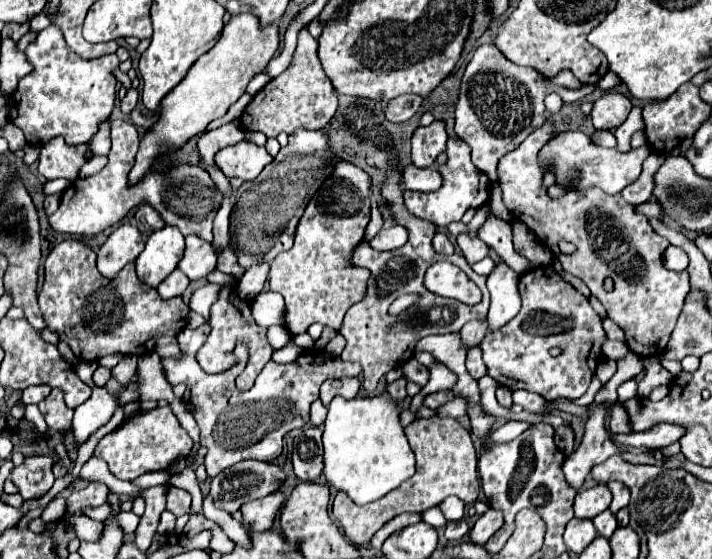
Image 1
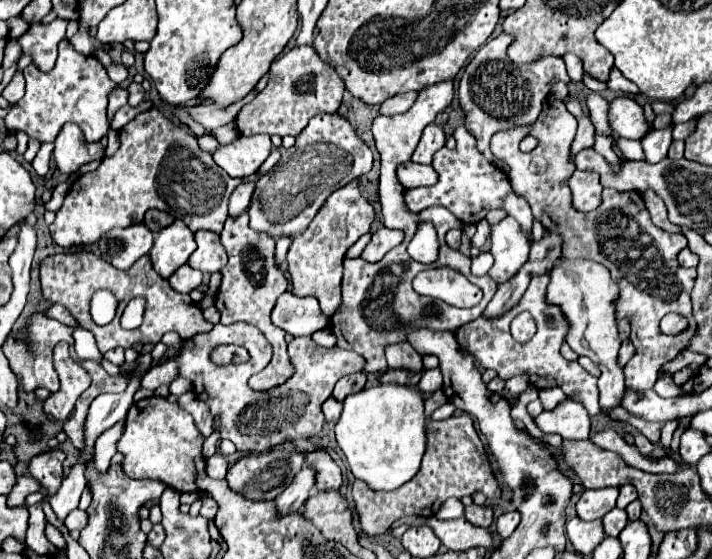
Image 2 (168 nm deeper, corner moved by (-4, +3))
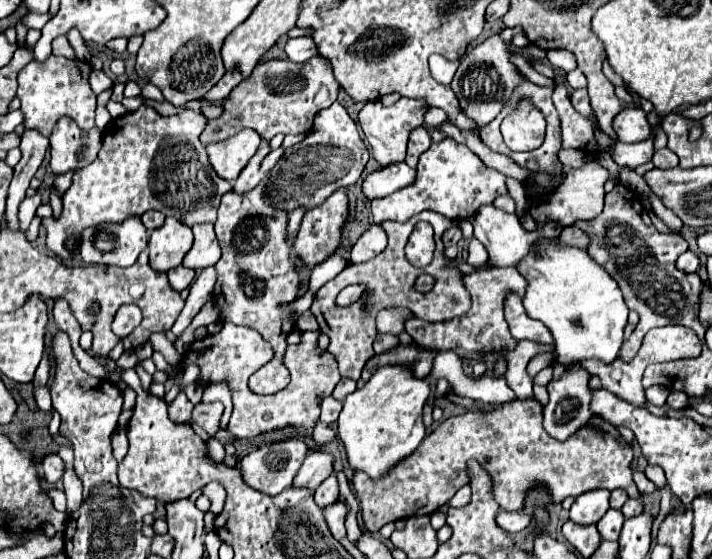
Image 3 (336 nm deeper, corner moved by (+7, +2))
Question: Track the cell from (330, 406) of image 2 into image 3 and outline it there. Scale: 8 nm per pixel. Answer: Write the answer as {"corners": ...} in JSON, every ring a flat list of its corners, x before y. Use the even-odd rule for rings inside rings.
{"corners":[[328,396,328,398,322,400,320,422,322,422,322,424,332,424,332,422,338,420,340,412,342,412,342,402,338,402,338,400,334,400,332,396]]}

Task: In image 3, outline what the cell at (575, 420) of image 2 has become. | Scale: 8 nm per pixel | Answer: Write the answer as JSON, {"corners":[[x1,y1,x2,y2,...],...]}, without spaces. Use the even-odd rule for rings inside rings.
{"corners":[[566,370,548,384,550,402,544,408,544,428,556,440,570,438,594,416,590,410,592,390,586,370]]}

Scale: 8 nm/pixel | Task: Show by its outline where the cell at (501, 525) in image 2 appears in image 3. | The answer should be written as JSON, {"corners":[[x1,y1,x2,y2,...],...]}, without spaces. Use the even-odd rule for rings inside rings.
{"corners":[[500,510,496,522,508,534,516,534,516,532,520,532,520,530,524,530,524,528,528,528,532,524,532,516,528,516,524,512,506,512,506,510]]}

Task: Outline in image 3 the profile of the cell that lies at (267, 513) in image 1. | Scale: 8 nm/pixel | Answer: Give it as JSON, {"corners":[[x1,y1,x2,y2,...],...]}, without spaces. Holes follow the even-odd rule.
{"corners":[[314,450,302,464,292,486,320,486,334,472,334,456,322,450]]}

